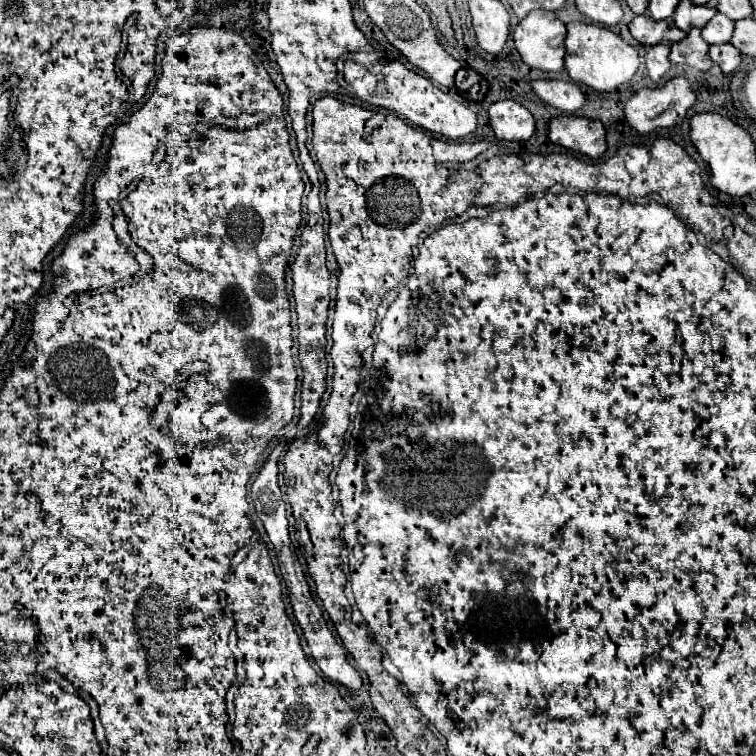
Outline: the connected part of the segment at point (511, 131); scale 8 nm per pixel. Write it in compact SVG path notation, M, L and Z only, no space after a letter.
M494 102L488 112L490 126L500 140L528 140L536 130L534 116L518 102Z

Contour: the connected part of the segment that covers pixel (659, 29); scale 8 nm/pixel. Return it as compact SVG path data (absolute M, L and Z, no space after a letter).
M636 16L630 24L630 34L642 44L642 46L654 46L660 42L678 42L684 40L684 32L680 28L676 28L674 20L652 20L646 16Z

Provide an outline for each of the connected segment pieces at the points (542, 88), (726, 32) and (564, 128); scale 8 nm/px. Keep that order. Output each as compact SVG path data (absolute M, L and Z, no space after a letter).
M536 80L536 82L532 82L532 88L546 104L550 104L562 112L576 112L586 102L586 98L576 82Z
M716 14L704 28L702 28L702 38L708 44L724 44L730 42L734 32L734 22L728 20L724 14Z
M556 116L550 120L548 138L554 144L580 152L588 158L600 158L606 144L606 128L600 120L580 118L580 116Z

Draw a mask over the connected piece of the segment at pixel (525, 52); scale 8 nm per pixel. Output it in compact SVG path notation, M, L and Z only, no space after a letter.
M530 12L514 28L514 44L522 60L544 72L564 70L566 26L554 12Z

